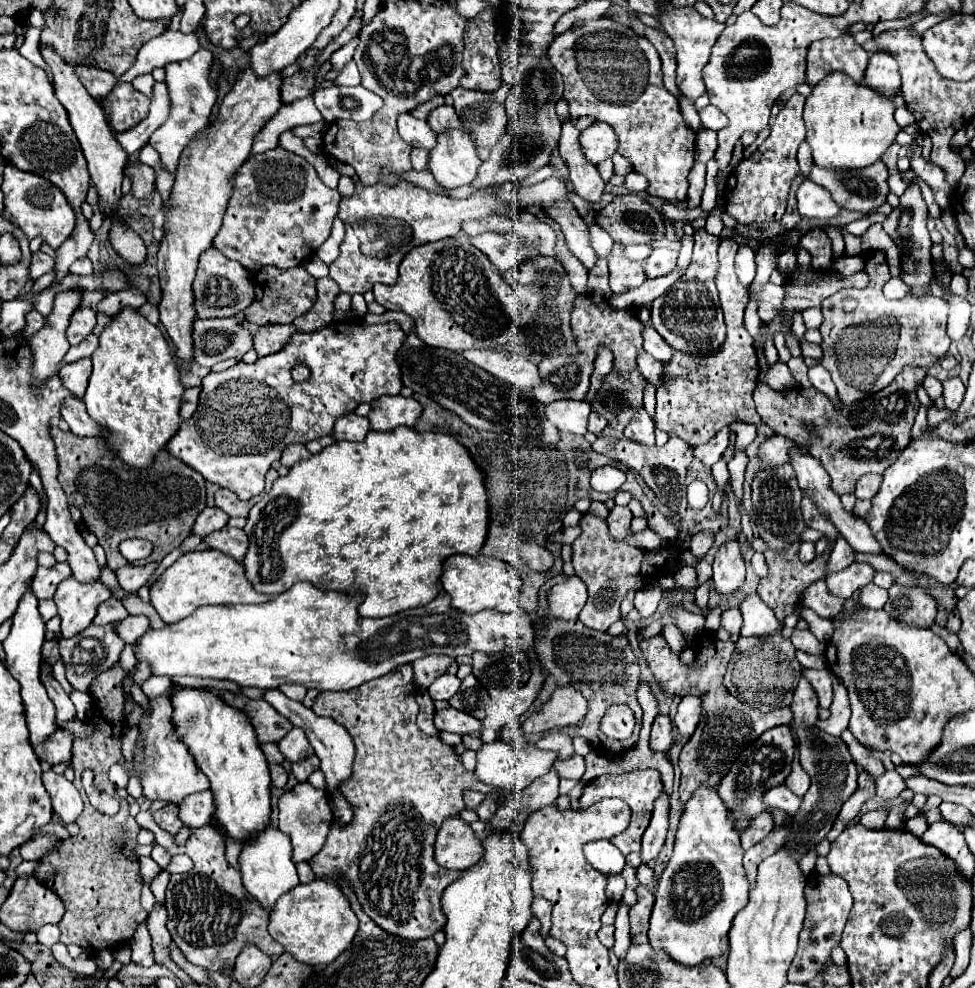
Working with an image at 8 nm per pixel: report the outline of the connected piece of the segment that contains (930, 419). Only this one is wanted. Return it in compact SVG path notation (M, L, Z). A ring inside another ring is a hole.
M931 407L931 409L927 409L927 423L929 423L929 427L937 427L941 421L945 421L949 415L953 413L949 411L947 408L935 409L935 407Z

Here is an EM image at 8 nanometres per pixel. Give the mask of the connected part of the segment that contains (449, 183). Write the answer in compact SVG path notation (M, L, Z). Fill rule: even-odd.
M449 129L437 137L437 147L429 151L429 171L445 189L471 185L477 177L481 159L475 153L471 137Z

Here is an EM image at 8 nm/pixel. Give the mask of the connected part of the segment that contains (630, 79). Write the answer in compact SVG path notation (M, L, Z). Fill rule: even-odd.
M613 31L605 33L593 33L583 35L575 45L561 45L551 43L547 51L549 61L553 67L561 73L561 59L591 59L595 63L593 71L585 67L575 67L571 77L563 79L565 93L563 99L569 103L569 115L573 119L579 117L593 117L595 121L607 123L613 127L617 141L619 141L619 153L631 161L633 171L647 177L647 195L659 197L671 203L681 203L687 199L687 175L693 167L693 151L695 151L695 131L685 123L679 111L679 101L663 87L663 73L661 73L661 59L655 47L641 35L621 35Z

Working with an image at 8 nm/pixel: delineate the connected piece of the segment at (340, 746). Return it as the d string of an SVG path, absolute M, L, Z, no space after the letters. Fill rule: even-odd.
M267 689L263 693L263 699L267 703L271 703L283 717L287 717L295 727L301 727L305 731L307 739L311 741L311 745L315 749L315 755L321 759L321 771L327 777L327 789L331 793L337 791L337 785L341 781L345 781L345 779L351 777L351 765L353 765L353 757L355 757L355 745L353 745L353 739L349 737L349 733L339 723L335 723L331 717L319 717L319 715L315 715L303 703L285 697L279 689Z

